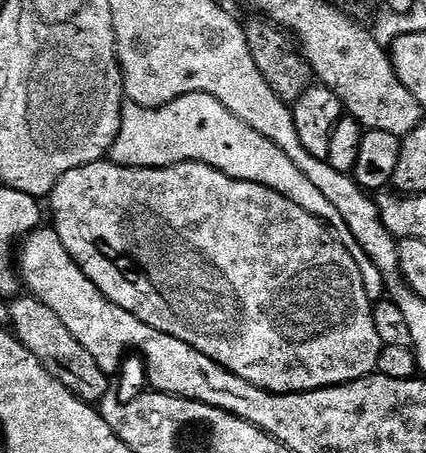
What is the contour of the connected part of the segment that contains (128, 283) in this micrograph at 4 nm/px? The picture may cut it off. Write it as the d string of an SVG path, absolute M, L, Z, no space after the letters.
M107 158L68 170L68 174L64 174L64 178L60 178L50 191L48 203L54 211L52 227L60 242L64 242L64 250L68 250L80 270L84 270L86 277L113 304L128 310L128 314L136 314L140 322L164 334L172 334L172 338L180 338L180 342L188 342L188 346L200 350L200 354L208 354L208 358L232 370L232 374L244 378L244 382L252 382L252 386L260 386L269 392L311 392L359 380L377 369L384 346L380 342L380 334L376 334L372 301L368 298L368 290L364 290L360 266L352 262L352 254L336 242L322 221L300 210L296 202L288 202L288 198L276 194L276 190L247 180L234 180L207 164L184 162L171 168L129 168Z

